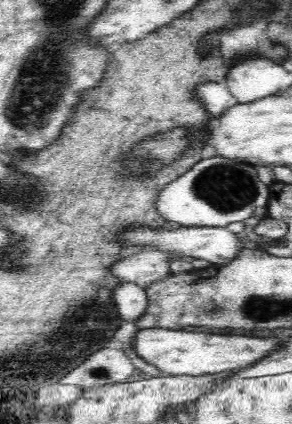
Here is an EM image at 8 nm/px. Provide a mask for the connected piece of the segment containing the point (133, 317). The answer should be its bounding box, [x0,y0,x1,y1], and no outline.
[113,282,149,323]

